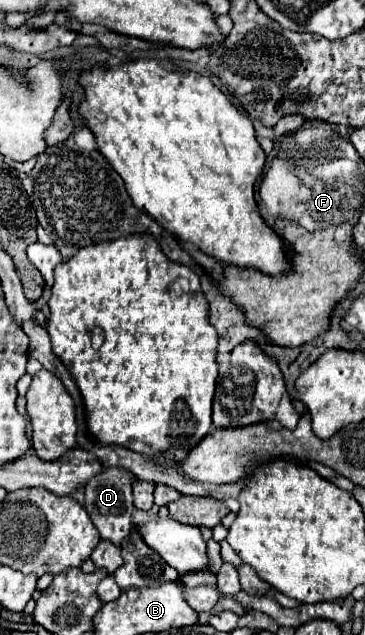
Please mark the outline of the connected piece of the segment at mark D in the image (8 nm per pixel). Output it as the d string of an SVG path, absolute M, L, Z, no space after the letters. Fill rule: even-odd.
M107 469L103 475L97 475L85 487L85 509L97 527L101 539L111 541L113 545L121 545L123 539L131 531L131 511L133 511L133 495L131 495L133 475L125 469Z

